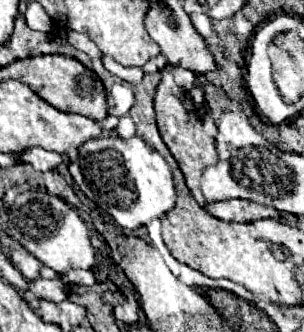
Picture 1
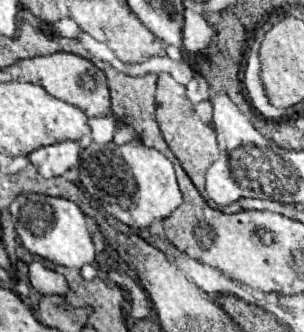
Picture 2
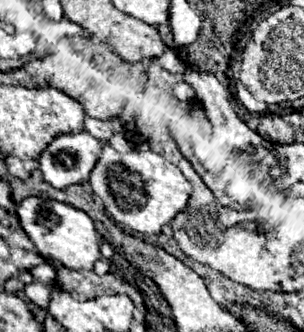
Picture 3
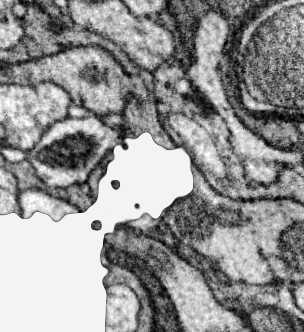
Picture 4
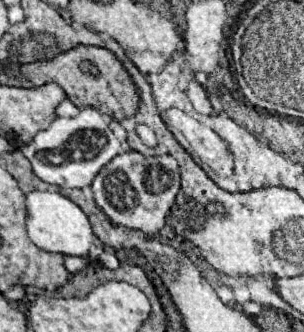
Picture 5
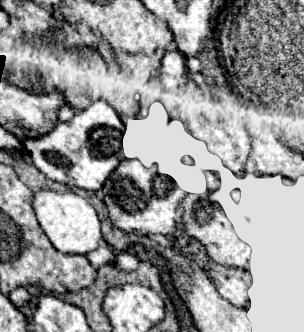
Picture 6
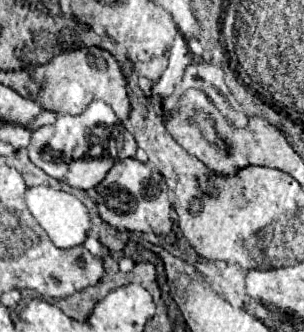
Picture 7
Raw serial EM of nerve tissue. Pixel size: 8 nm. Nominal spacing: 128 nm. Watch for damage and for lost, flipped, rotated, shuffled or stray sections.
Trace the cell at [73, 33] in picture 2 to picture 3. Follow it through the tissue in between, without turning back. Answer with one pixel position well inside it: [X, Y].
[51, 8]

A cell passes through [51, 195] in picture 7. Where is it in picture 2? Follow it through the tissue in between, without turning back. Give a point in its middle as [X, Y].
[55, 228]

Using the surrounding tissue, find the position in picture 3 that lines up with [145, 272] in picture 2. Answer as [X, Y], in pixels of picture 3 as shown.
[151, 276]

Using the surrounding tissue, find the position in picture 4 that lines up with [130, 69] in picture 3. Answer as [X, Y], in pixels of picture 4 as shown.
[137, 72]

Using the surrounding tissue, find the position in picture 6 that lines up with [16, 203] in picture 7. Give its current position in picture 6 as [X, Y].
[24, 204]

